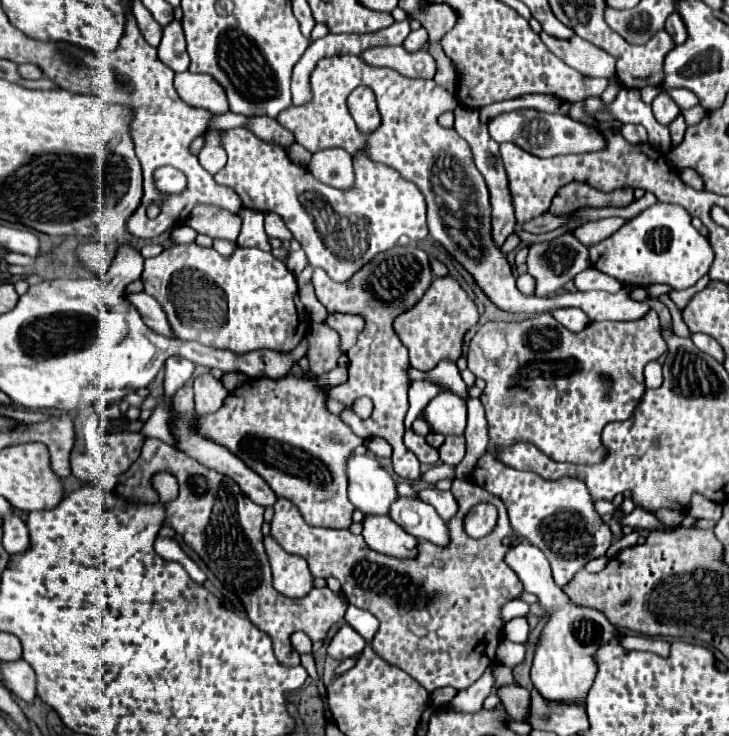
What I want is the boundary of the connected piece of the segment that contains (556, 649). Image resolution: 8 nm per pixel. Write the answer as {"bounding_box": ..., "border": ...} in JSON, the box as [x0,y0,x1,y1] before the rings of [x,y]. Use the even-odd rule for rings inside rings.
{"bounding_box":[505,544,621,704],"border":[[[519,544],[513,550],[509,550],[505,562],[519,576],[523,590],[537,596],[537,602],[547,616],[531,666],[531,680],[535,688],[541,692],[543,698],[549,700],[585,704],[587,692],[597,674],[595,652],[601,646],[615,640],[621,632],[605,618],[603,612],[597,612],[595,608],[587,608],[587,606],[577,606],[569,600],[569,596],[553,582],[549,562],[539,548],[531,544]]]}

